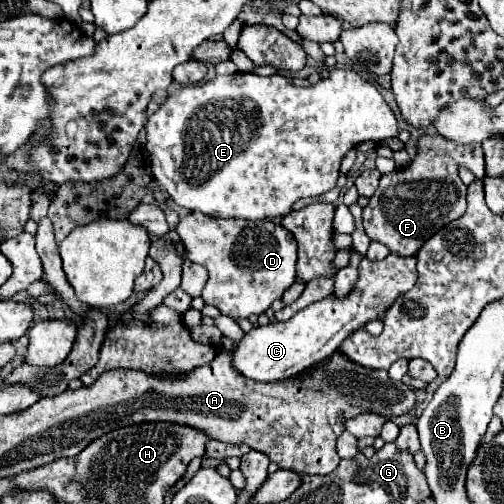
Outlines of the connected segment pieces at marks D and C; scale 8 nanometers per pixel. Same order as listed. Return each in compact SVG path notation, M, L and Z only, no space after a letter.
M190 213L180 219L176 233L186 247L186 257L194 263L200 263L208 269L210 279L204 285L202 299L206 305L214 305L232 319L250 317L264 313L276 299L282 299L284 291L296 281L296 249L298 243L294 235L288 233L282 225L276 225L268 219L264 221L246 221L246 219L222 219L210 217L204 213Z
M390 253L382 261L362 259L358 265L358 283L346 297L336 297L332 293L304 307L286 323L278 321L252 329L234 347L234 367L242 375L262 383L294 377L332 355L340 347L340 343L354 331L362 329L370 321L378 321L400 295L416 285L416 279L416 257L402 259Z

